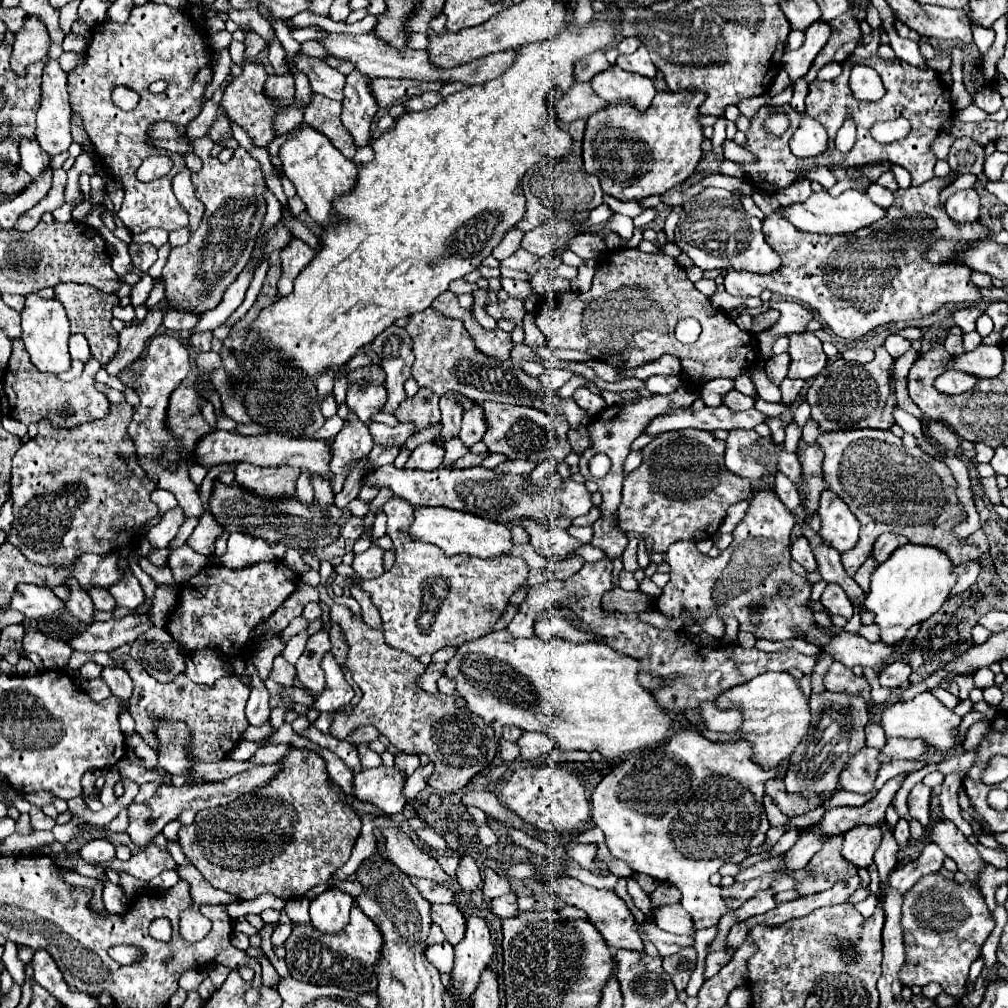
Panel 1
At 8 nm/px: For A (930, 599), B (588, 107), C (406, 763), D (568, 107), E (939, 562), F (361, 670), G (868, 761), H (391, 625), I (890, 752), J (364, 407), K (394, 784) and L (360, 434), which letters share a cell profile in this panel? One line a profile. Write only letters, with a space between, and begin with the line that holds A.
A E
B D
C
F
G
H
I
J
K
L

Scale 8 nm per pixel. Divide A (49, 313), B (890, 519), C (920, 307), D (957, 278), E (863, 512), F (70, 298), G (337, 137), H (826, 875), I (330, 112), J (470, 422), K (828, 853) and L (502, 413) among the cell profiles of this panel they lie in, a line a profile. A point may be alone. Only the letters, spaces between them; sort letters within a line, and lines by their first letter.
A
B E
C D
F
G I
H K
J
L

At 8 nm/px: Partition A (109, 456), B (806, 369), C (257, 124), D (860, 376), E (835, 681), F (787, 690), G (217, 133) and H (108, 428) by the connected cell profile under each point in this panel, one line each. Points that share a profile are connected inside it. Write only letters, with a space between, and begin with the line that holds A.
A H
B
C
D
E
F
G

